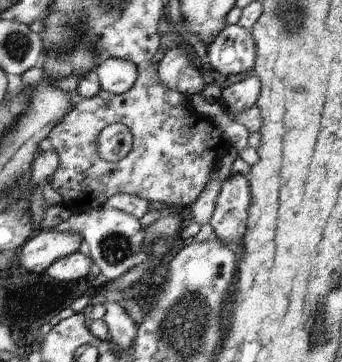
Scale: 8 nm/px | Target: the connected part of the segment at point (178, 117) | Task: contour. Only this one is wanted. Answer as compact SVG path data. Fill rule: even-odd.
M147 62L143 65L138 65L138 77L136 81L133 83L132 87L126 89L124 93L120 93L120 95L116 95L116 93L110 93L108 91L104 91L104 89L100 89L98 93L90 98L83 98L80 103L74 106L68 115L62 119L62 123L58 123L52 131L50 131L50 135L47 137L46 145L53 148L54 151L58 154L59 164L56 168L56 171L50 177L50 182L56 193L62 197L59 205L62 207L66 207L66 209L70 210L74 215L82 215L82 213L90 213L90 211L98 211L98 209L102 209L102 207L106 207L106 200L114 197L114 194L128 194L128 195L136 195L136 197L140 197L140 199L144 199L144 201L148 201L148 203L164 203L164 205L169 204L170 206L176 205L176 207L182 207L187 209L191 204L198 199L198 195L204 191L204 187L208 185L208 181L210 181L210 175L216 171L216 169L220 169L221 167L221 159L225 156L222 151L216 152L216 147L214 147L214 141L216 141L216 134L221 134L219 130L219 126L217 122L213 119L206 117L204 114L200 114L197 112L197 108L194 107L192 103L189 102L187 98L188 95L185 93L180 93L180 91L176 91L176 89L170 89L170 87L166 87L162 81L160 81L160 77L158 77L158 62ZM206 121L208 121L208 125L212 123L213 127L208 127L208 129L215 129L214 131L204 131L204 125L206 125ZM112 123L124 123L125 126L128 126L133 137L132 149L128 152L128 155L117 161L116 163L108 163L108 161L104 161L104 159L100 159L98 157L98 153L96 153L96 139L98 139L98 134L104 127L110 125Z

